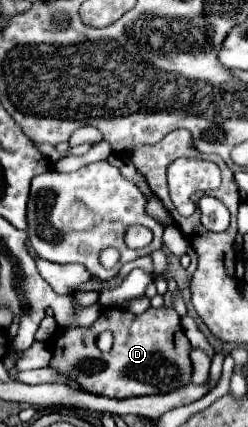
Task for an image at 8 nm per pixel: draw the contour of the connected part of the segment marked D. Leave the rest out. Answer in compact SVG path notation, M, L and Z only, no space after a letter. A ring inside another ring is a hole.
M103 307L103 315L91 325L91 327L77 327L77 329L59 329L53 335L51 347L53 347L53 357L49 361L51 369L57 369L59 373L71 377L77 381L77 385L83 391L97 393L97 395L107 395L115 399L127 399L135 395L153 395L153 393L167 393L173 391L185 383L191 381L191 361L189 361L189 339L183 333L183 345L179 345L177 353L177 327L181 329L181 321L177 323L177 311L175 309L147 309L141 315L129 313L119 307ZM101 331L113 331L113 349L109 353L101 353L95 345L95 339Z

